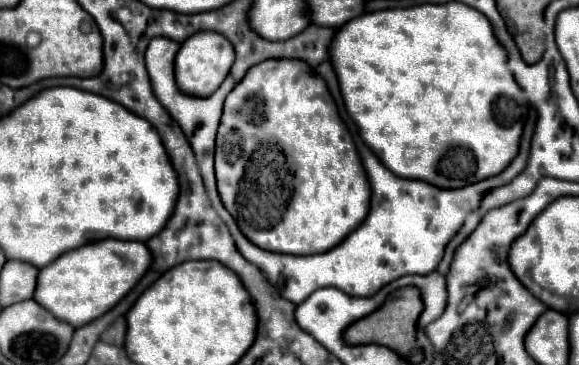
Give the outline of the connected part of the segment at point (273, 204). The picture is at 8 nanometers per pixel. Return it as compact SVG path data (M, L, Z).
M265 60L263 64L257 64L247 72L247 76L229 92L223 108L223 116L219 122L217 130L217 146L215 146L215 174L217 174L217 190L221 196L223 206L229 210L229 214L235 218L239 230L247 240L251 240L255 246L269 250L269 252L283 252L283 254L295 254L295 256L309 256L309 254L319 254L331 250L335 244L339 244L351 230L355 230L367 216L369 212L369 198L371 198L371 188L365 176L365 170L361 166L355 142L339 118L337 106L323 82L321 76L317 76L307 64L301 60Z

